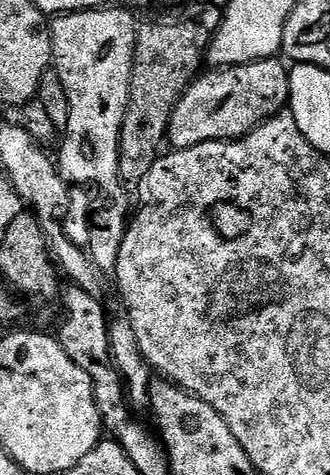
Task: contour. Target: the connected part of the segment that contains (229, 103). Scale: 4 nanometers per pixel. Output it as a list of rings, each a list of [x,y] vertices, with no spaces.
[[[264,58],[260,62],[251,62],[241,66],[212,68],[201,73],[188,83],[184,95],[178,100],[174,112],[168,117],[166,142],[172,150],[194,148],[203,142],[230,142],[233,138],[245,138],[254,128],[258,128],[268,118],[281,113],[288,106],[290,92],[289,67],[276,58]]]

